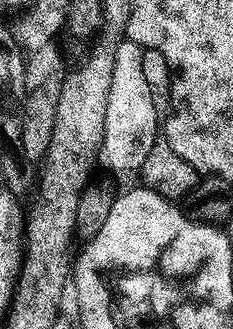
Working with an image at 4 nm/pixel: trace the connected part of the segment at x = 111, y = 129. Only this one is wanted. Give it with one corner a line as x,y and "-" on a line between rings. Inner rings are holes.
127,39
115,44
114,68
103,121
103,145
97,155
99,164
112,171
137,172
160,137
160,109
154,105
146,76
143,75
144,52
136,42

